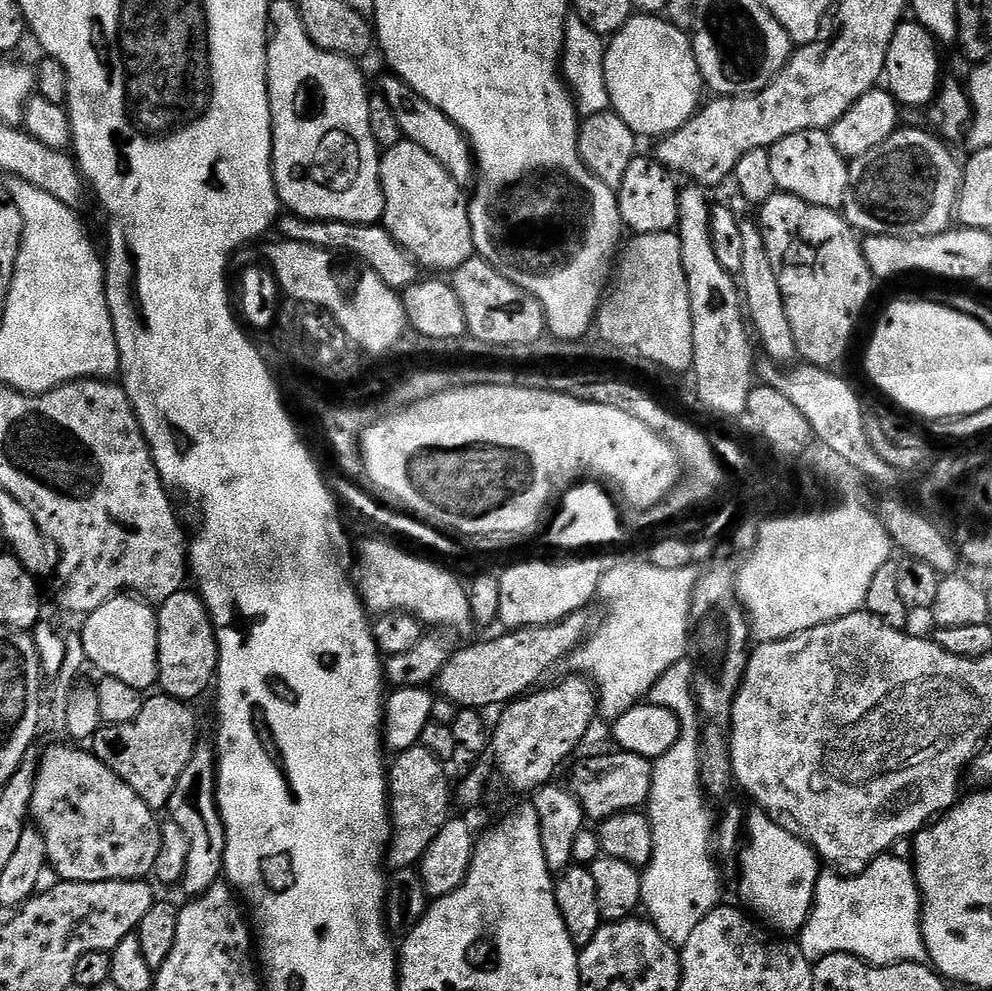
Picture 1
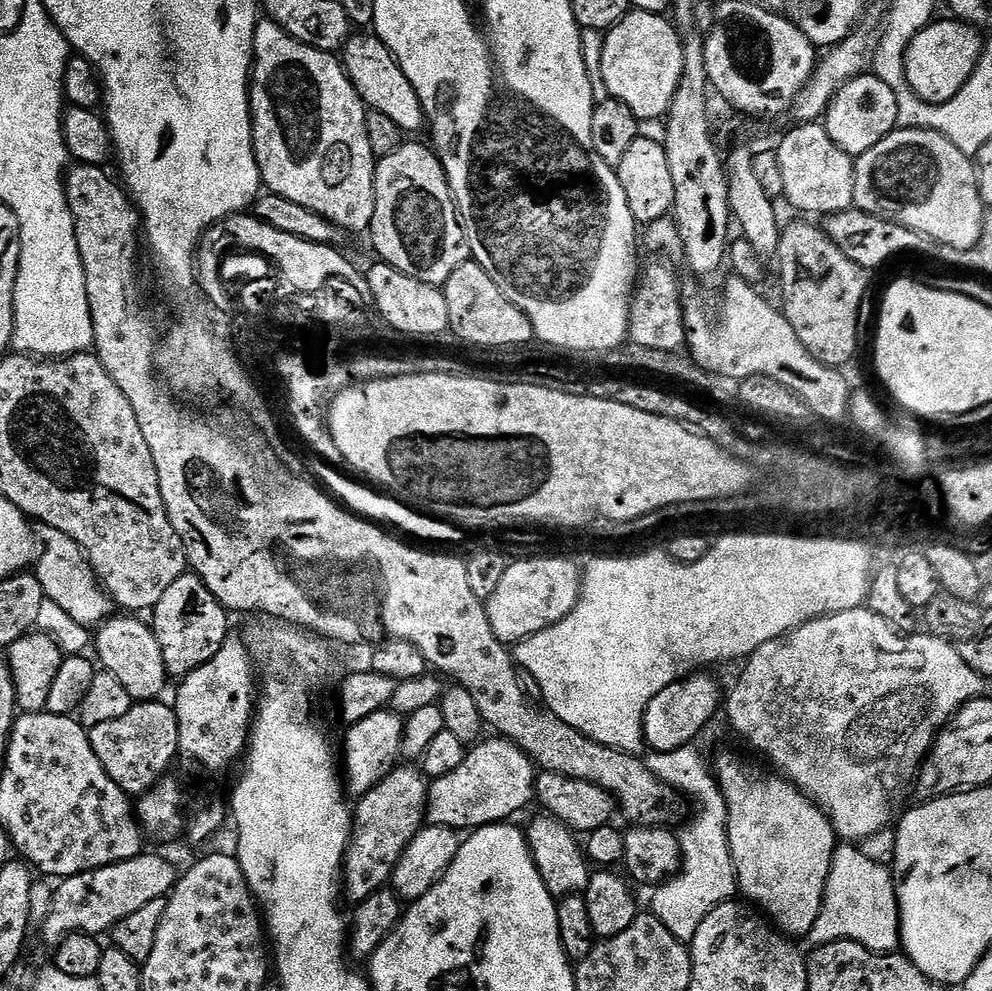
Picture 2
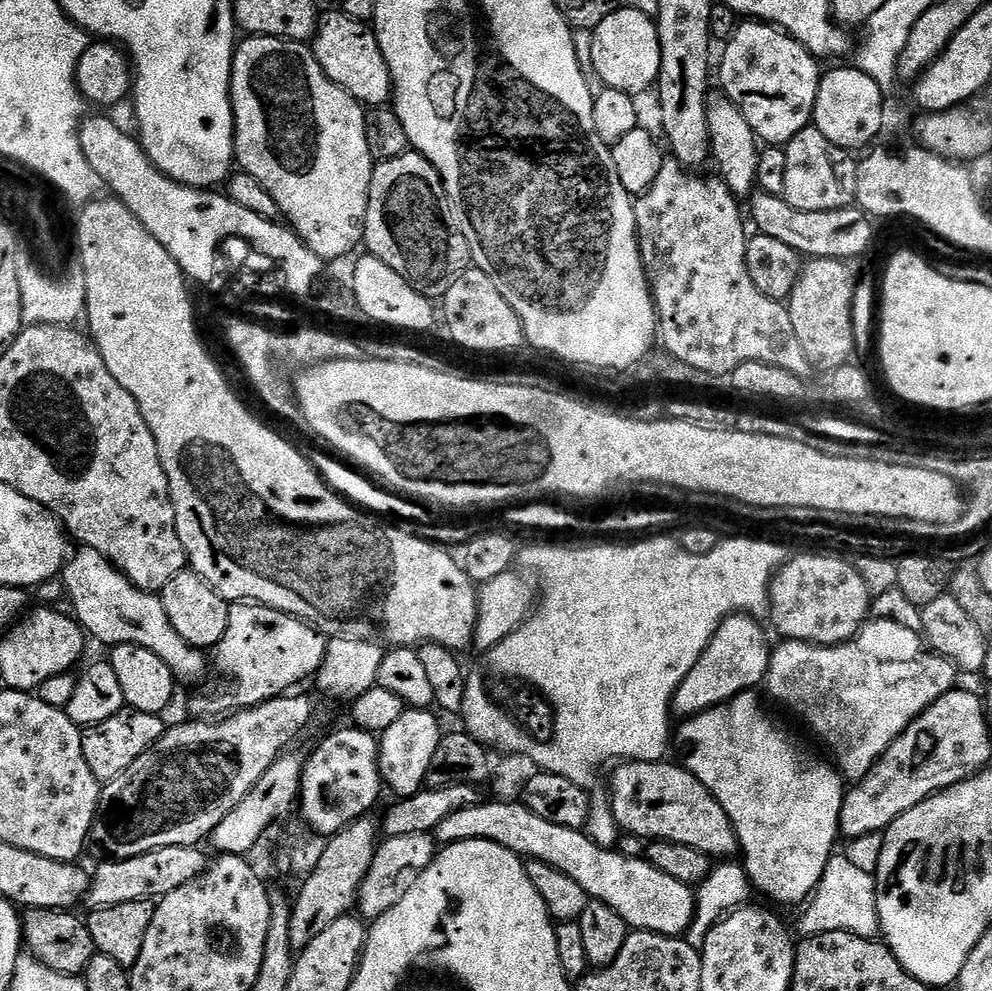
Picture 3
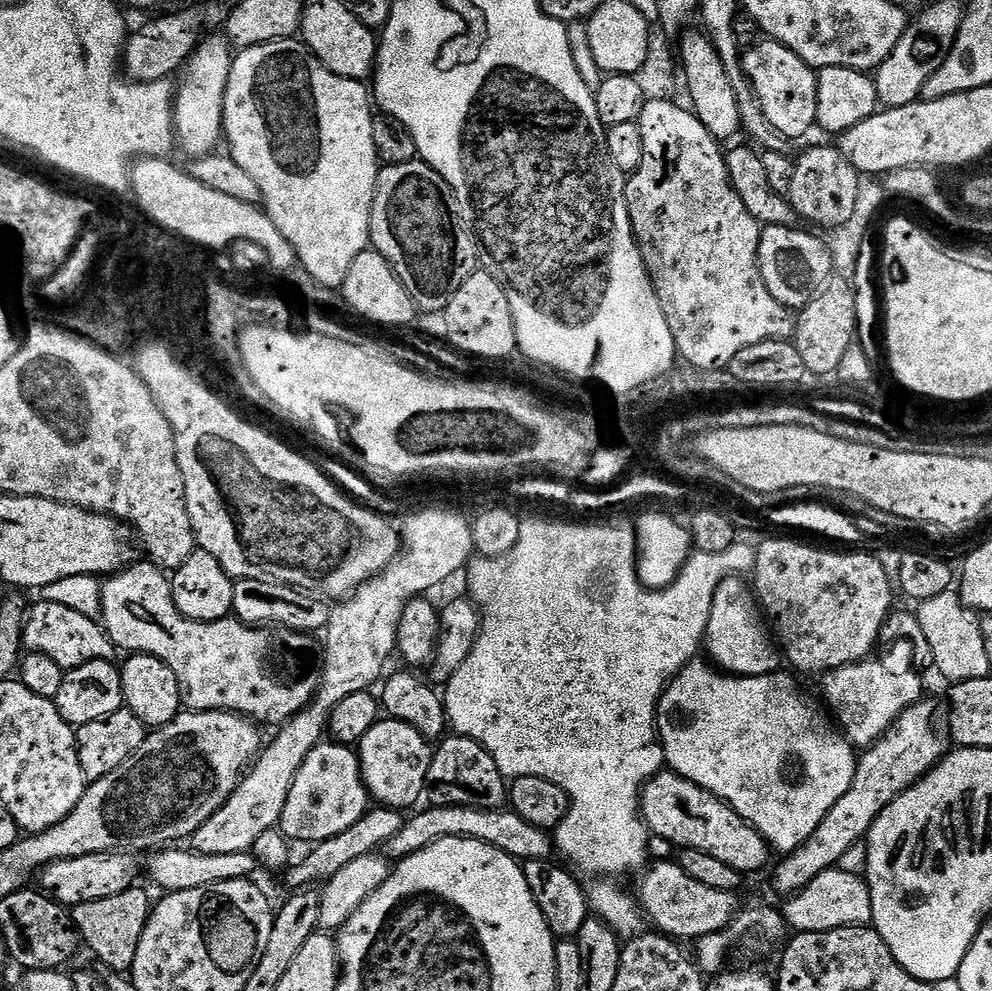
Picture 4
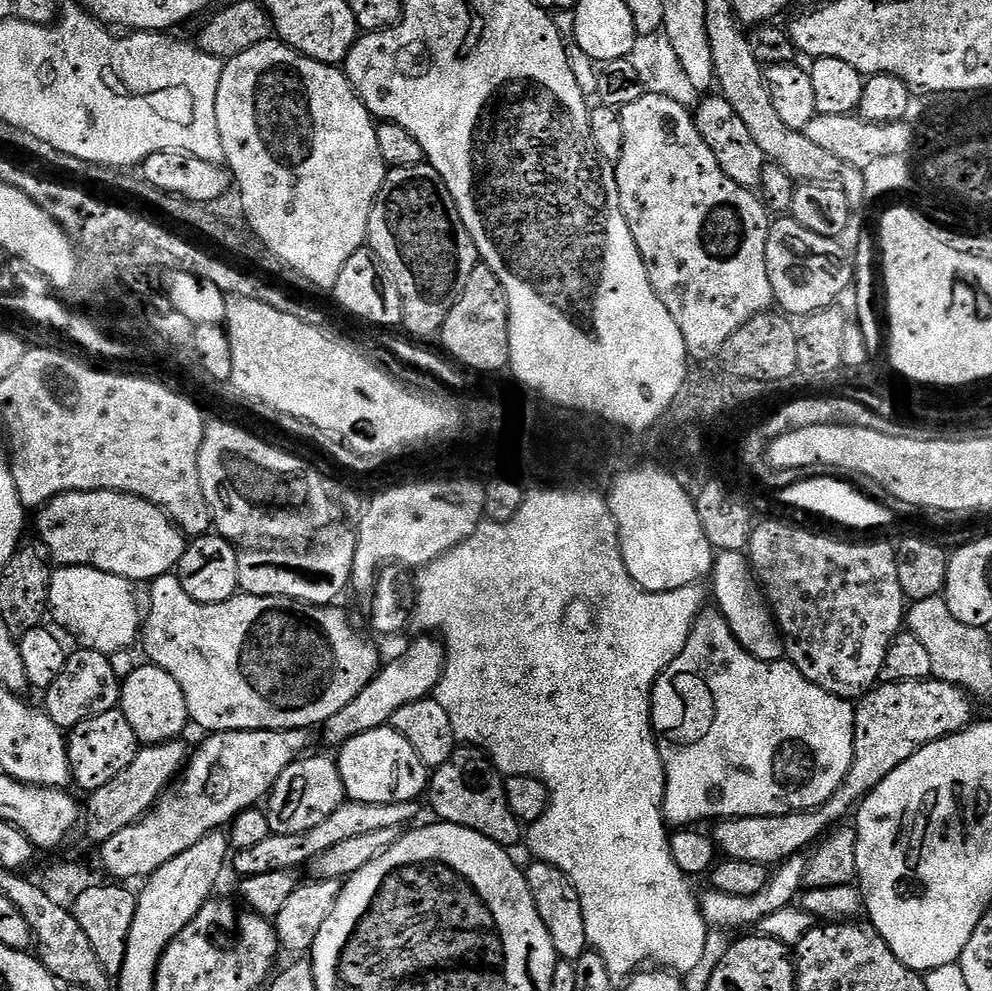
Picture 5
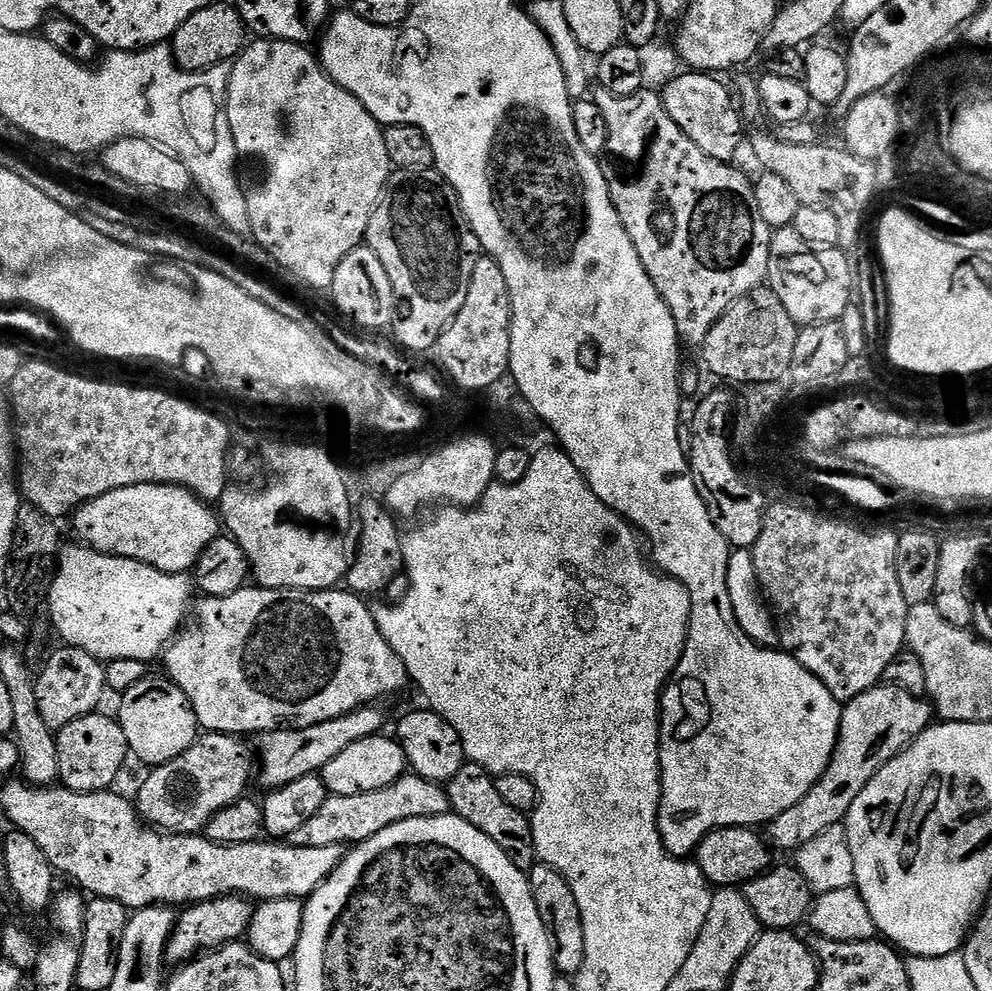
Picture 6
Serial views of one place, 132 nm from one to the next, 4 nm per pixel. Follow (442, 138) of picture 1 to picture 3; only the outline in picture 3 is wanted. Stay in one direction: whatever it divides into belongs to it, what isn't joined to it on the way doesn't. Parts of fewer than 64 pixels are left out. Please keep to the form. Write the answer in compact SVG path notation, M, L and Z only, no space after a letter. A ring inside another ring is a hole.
M347 11L323 17L314 41L314 51L324 72L339 88L346 90L361 106L384 106L393 99L392 71L388 69L375 31L365 21L355 20Z

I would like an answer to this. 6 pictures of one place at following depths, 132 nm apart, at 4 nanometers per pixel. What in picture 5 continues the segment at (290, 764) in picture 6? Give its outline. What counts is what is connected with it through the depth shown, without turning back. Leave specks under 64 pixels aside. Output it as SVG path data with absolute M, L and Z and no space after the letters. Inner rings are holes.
M420 634L416 641L401 656L385 663L372 681L346 706L346 710L338 710L334 718L323 725L324 740L333 746L344 744L358 734L366 734L366 730L378 730L391 725L394 713L402 710L402 706L410 706L410 702L427 700L435 693L438 682L444 677L446 647L443 639L432 634Z

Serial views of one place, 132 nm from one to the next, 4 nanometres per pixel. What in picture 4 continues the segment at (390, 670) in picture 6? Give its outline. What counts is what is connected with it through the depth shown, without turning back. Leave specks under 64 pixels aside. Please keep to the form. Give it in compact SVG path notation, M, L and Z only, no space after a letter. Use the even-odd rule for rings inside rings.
M133 562L124 569L123 572L117 572L109 575L103 581L100 590L100 615L102 621L103 633L114 643L121 653L139 654L142 656L153 656L158 658L158 662L166 662L166 666L170 666L170 670L174 670L174 678L178 678L178 690L180 691L181 705L190 712L234 712L253 722L264 724L276 724L275 726L283 726L300 713L303 708L316 697L316 689L320 687L322 679L322 648L315 640L317 637L312 634L295 631L291 628L283 626L253 626L243 624L241 620L235 618L225 618L215 620L207 624L201 620L191 620L177 610L174 606L174 598L172 597L172 581L161 569L157 568L151 562Z

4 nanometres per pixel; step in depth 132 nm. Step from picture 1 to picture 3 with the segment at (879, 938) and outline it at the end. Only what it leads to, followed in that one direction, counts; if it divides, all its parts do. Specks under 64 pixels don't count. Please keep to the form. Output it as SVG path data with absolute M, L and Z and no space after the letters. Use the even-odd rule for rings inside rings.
M844 854L833 855L828 861L826 870L804 910L800 916L801 937L817 936L827 932L849 932L867 940L874 940L881 935L876 905L876 877L858 870Z

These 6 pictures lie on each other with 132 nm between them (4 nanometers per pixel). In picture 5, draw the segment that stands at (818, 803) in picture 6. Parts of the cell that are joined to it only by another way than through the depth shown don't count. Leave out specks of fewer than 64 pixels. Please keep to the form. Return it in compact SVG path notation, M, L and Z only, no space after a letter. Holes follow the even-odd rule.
M935 678L918 682L881 683L860 697L855 705L854 758L842 786L838 786L838 790L834 790L834 794L830 794L822 806L810 812L721 819L715 825L717 849L730 860L769 866L779 866L792 856L807 853L821 837L847 821L844 819L853 815L860 801L875 790L878 782L882 782L890 770L906 762L906 758L913 756L922 746L969 727L974 720L971 703L973 701L968 693Z

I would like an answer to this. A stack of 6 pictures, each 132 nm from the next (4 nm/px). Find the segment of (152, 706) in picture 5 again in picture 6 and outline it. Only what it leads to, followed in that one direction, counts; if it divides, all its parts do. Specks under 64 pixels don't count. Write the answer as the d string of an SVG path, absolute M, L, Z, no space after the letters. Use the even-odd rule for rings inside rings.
M146 675L119 697L118 719L122 734L126 734L128 751L147 766L165 764L178 758L178 754L186 754L186 750L190 750L192 743L198 739L198 725L192 703L173 680L168 679L167 675L159 675Z

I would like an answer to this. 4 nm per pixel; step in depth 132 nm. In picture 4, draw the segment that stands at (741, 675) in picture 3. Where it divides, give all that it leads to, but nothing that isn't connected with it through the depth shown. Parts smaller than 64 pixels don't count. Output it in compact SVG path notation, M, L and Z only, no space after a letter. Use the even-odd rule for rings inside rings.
M740 578L723 580L714 594L710 622L706 633L706 652L721 672L734 676L769 676L782 664L782 656L770 635L769 625L753 589Z

